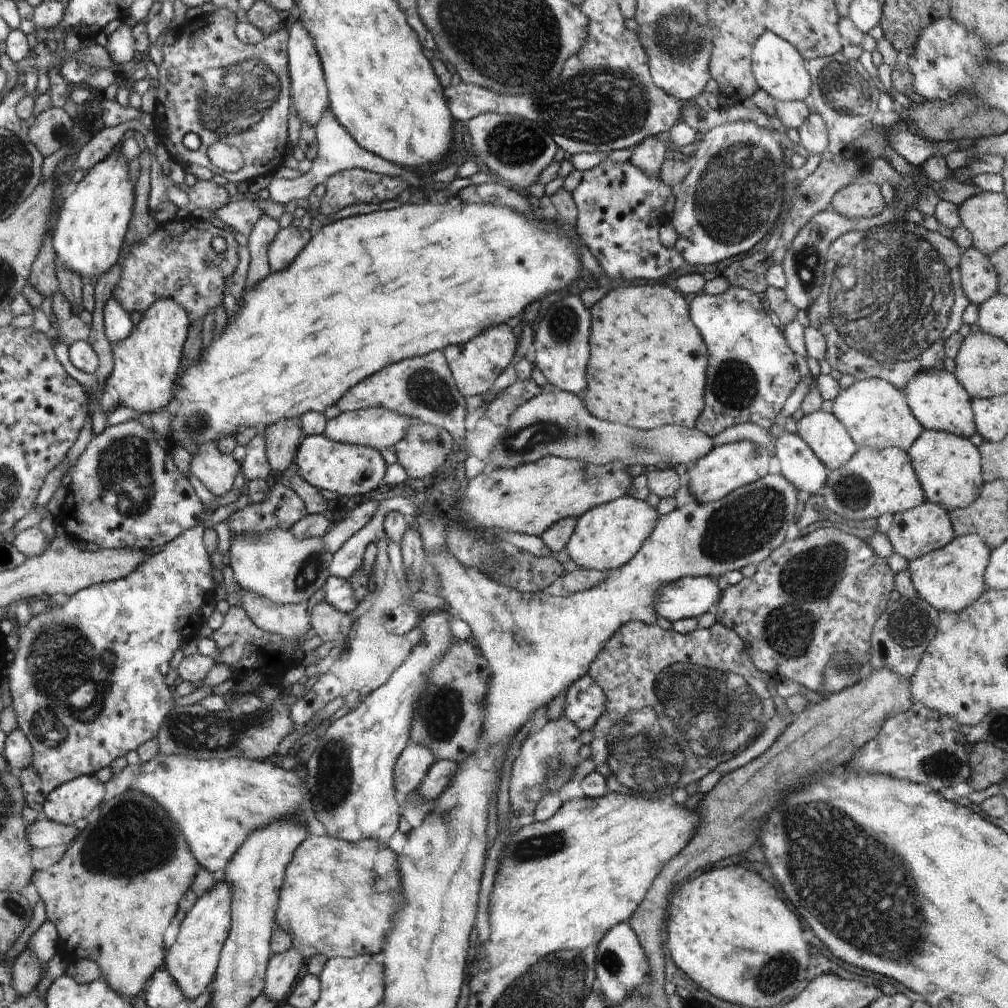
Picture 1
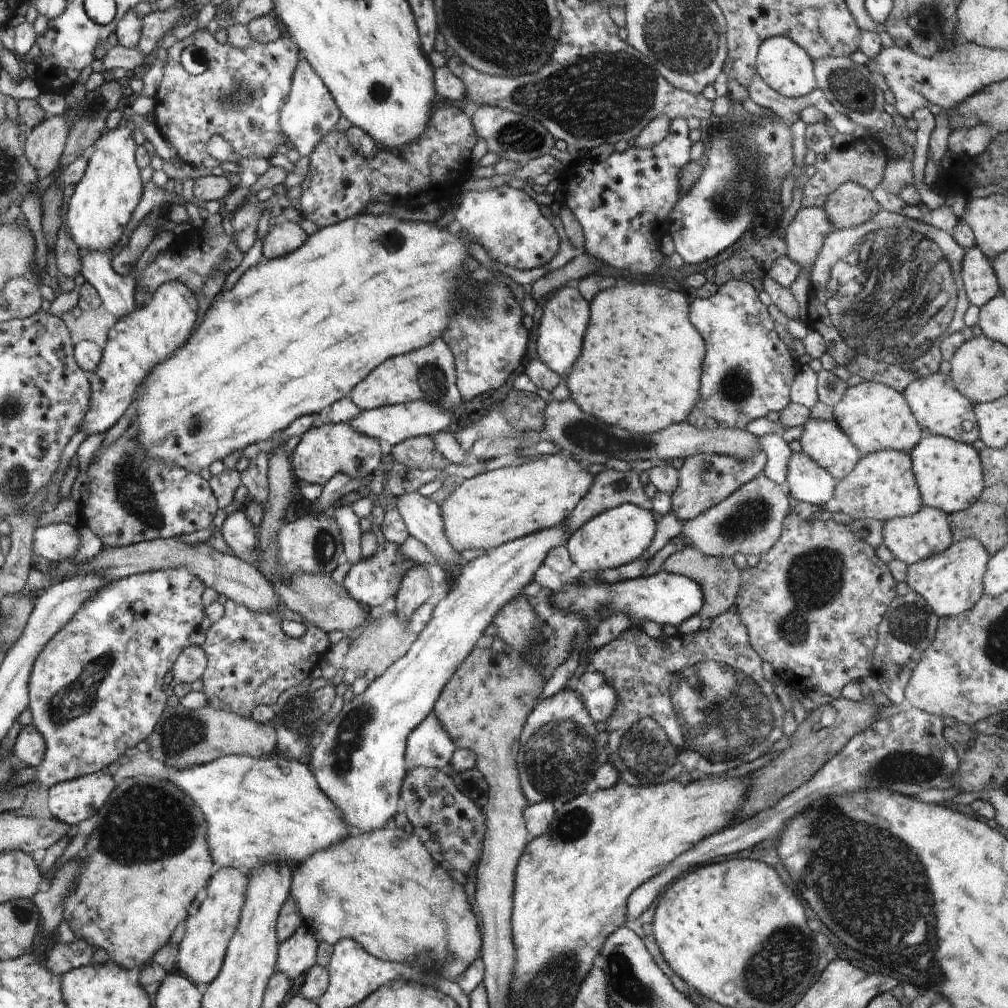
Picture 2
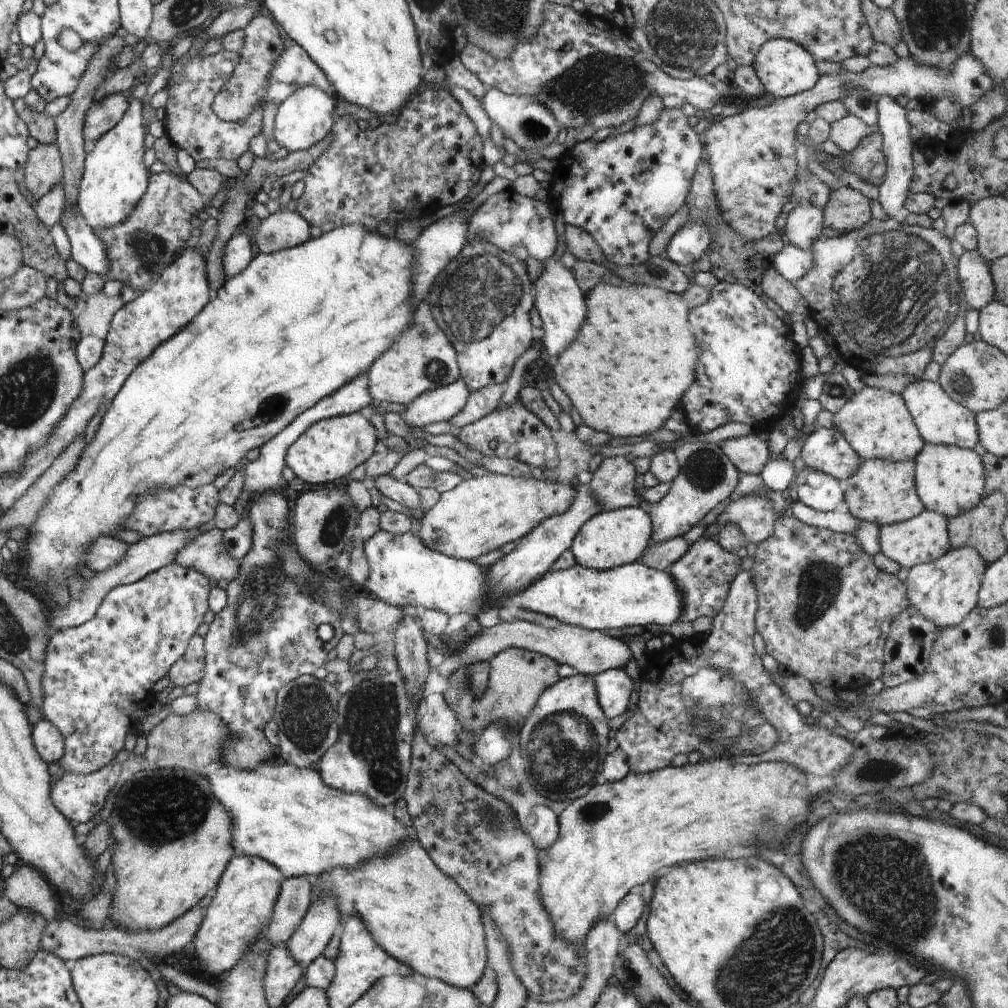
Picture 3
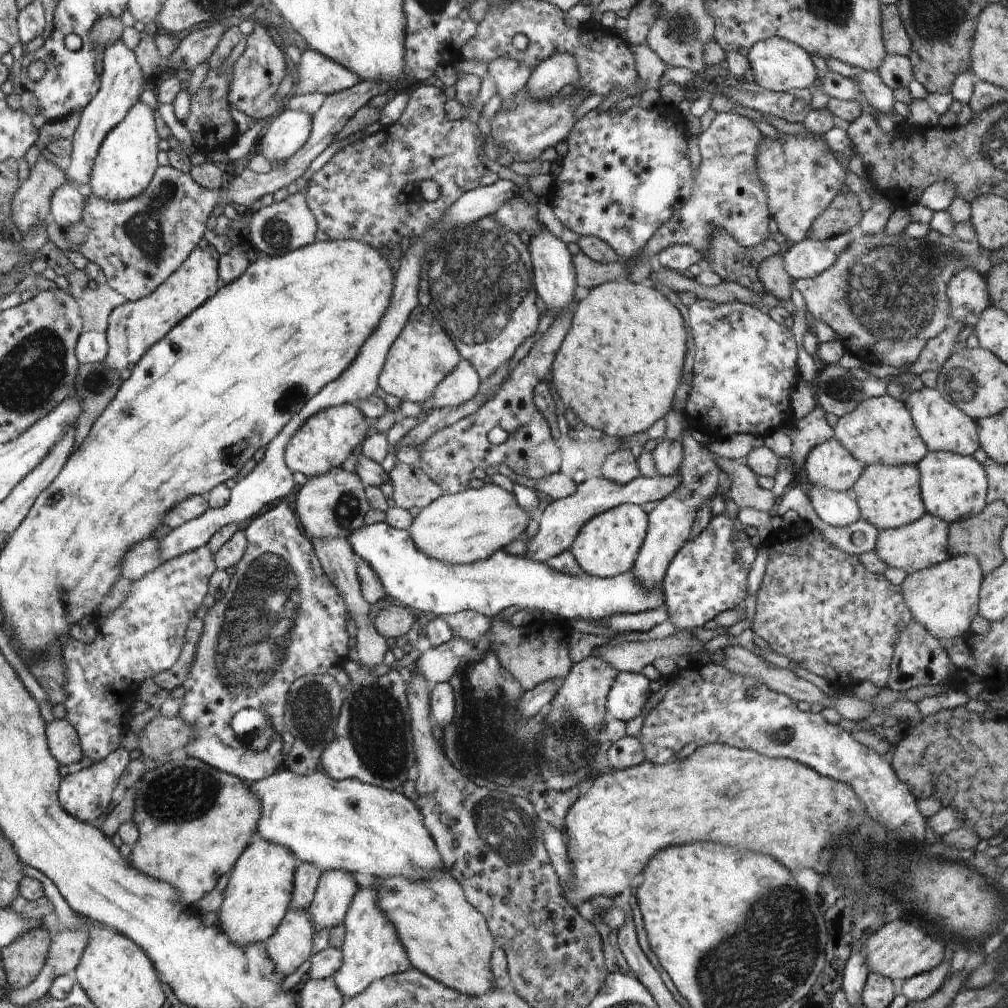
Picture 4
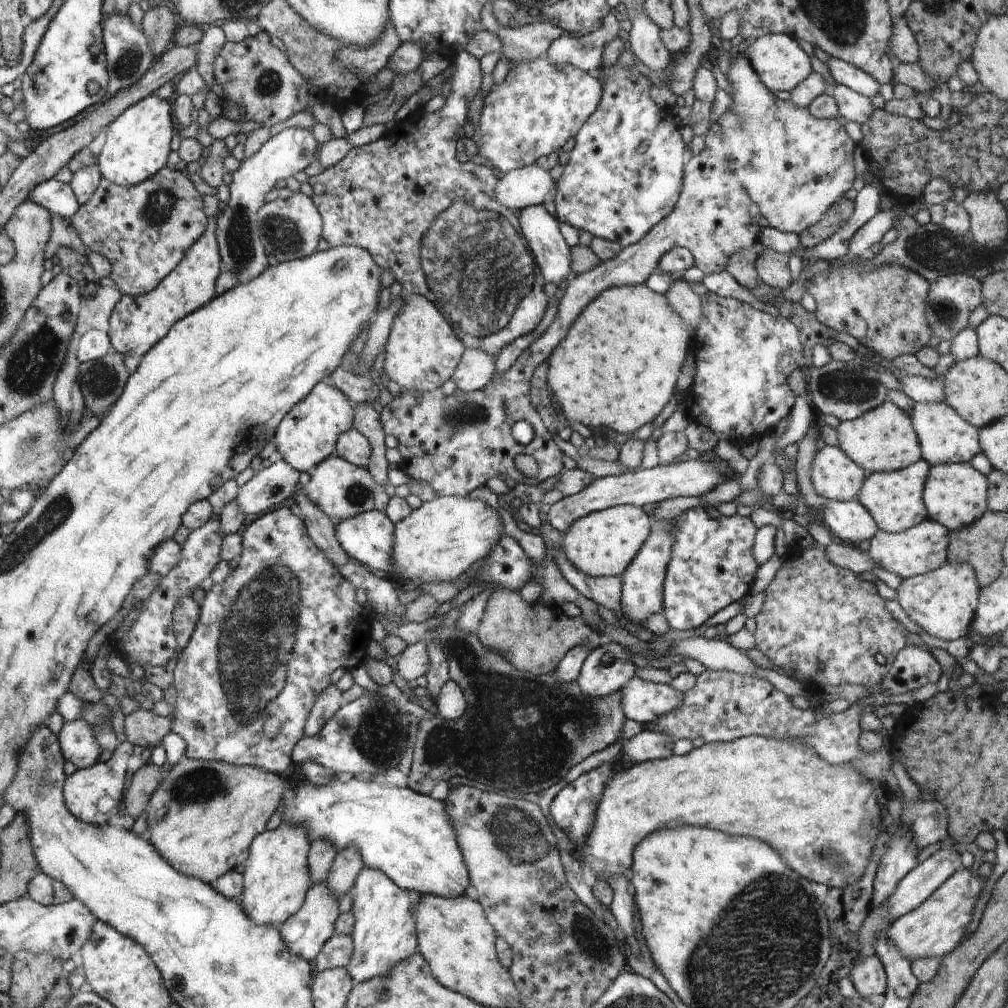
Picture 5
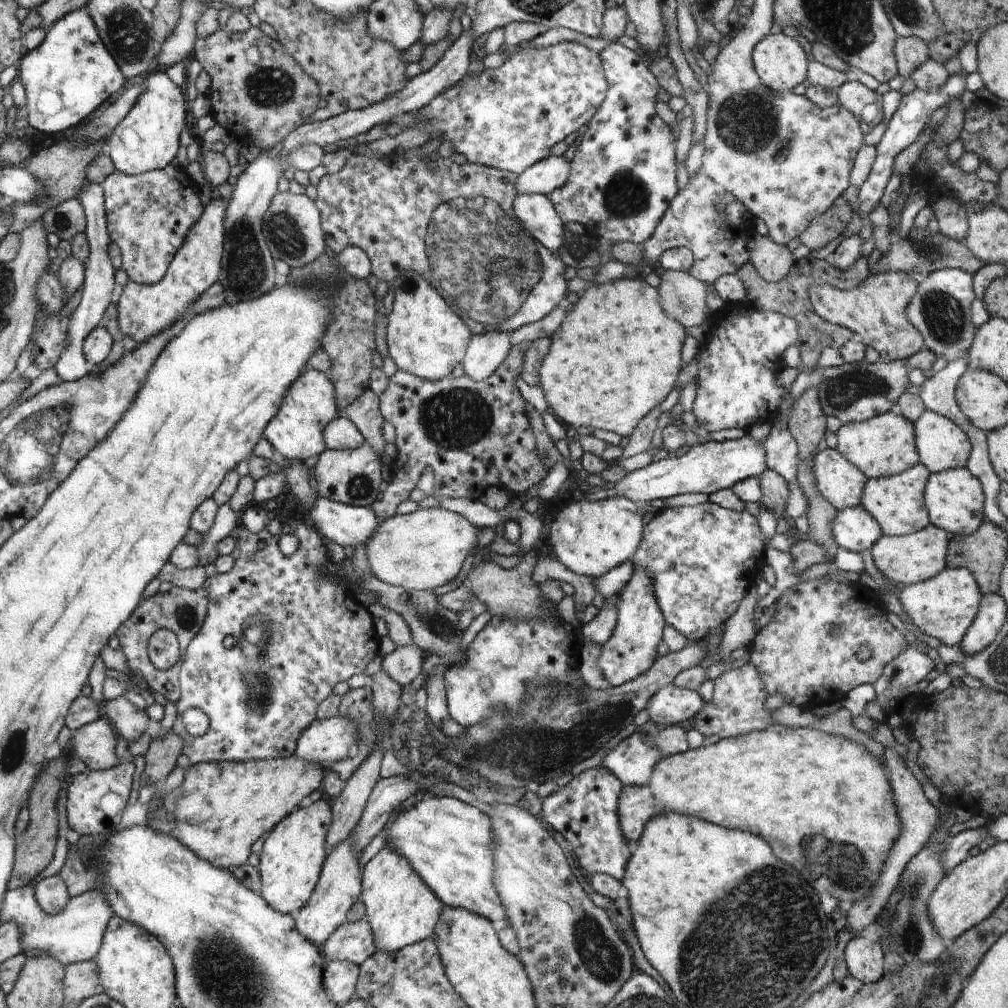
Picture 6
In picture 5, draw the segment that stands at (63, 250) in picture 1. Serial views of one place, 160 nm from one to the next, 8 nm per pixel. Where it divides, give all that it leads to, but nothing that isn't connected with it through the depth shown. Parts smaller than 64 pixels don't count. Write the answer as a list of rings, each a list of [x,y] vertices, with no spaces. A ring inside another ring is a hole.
[[[151,94],[124,109],[108,125],[106,140],[97,156],[101,176],[120,186],[130,186],[154,177],[163,168],[170,154],[170,140],[174,136],[172,104],[156,94]]]

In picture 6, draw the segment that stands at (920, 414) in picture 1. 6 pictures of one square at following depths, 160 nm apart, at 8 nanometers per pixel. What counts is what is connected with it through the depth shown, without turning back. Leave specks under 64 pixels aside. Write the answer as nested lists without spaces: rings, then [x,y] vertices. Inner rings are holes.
[[[927,408],[922,413],[922,416],[914,423],[914,426],[915,445],[919,462],[922,463],[930,473],[967,466],[971,453],[971,442],[955,422]]]

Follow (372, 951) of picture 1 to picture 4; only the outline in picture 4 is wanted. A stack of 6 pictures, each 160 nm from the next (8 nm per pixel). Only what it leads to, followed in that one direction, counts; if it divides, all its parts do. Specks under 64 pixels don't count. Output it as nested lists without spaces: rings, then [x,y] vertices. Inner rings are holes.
[[[437,871],[434,877],[423,881],[411,881],[400,877],[375,879],[372,886],[379,892],[381,907],[387,914],[389,921],[399,932],[401,941],[413,964],[424,975],[431,975],[439,983],[460,991],[465,995],[480,996],[496,991],[493,972],[490,972],[490,952],[492,952],[492,935],[488,932],[488,922],[483,914],[478,914],[467,898],[463,886],[452,878],[448,871]]]

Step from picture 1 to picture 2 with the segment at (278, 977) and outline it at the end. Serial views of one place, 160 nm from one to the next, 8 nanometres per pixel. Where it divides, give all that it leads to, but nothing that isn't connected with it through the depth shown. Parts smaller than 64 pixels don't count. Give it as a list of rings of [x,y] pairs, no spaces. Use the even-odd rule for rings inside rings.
[[[302,925],[294,936],[279,945],[276,971],[286,973],[292,980],[298,978],[317,961],[318,946],[315,932]]]

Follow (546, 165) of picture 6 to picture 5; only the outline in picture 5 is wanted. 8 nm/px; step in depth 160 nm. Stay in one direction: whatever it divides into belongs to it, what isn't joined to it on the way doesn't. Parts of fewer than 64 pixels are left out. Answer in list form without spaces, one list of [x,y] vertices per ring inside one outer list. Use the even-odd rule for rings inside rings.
[[[523,166],[503,173],[495,186],[495,197],[506,207],[521,211],[539,205],[554,188],[550,171],[538,166]]]

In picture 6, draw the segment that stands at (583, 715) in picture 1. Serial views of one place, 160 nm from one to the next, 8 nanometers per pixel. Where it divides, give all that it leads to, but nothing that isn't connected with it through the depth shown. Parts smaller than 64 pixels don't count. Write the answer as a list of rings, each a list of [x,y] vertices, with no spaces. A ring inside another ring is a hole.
[[[673,683],[664,685],[649,700],[648,712],[659,726],[682,725],[693,720],[705,705],[697,691],[677,687]]]

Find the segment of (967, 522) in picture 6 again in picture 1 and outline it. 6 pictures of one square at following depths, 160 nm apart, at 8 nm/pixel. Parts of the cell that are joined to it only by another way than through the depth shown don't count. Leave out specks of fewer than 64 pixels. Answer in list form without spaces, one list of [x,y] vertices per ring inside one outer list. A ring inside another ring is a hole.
[[[923,429],[922,434],[907,450],[917,479],[926,500],[944,507],[946,510],[963,509],[970,506],[983,487],[981,454],[969,438],[946,431]]]

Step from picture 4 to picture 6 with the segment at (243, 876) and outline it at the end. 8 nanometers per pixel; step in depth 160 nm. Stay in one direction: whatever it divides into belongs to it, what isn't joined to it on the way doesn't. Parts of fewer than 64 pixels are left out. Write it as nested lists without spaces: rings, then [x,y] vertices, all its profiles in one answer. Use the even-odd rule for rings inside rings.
[[[323,798],[280,821],[265,838],[259,854],[261,890],[258,894],[276,910],[286,914],[300,910],[315,892],[327,858],[327,838],[332,818],[333,810],[330,810],[328,801]]]

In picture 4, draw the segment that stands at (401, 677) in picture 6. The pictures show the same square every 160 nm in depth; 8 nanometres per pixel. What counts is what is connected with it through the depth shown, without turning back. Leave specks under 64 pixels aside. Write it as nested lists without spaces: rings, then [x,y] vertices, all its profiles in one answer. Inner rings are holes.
[[[484,636],[476,645],[460,637],[452,637],[447,643],[423,650],[414,664],[425,681],[449,682],[462,661],[483,659],[483,654],[490,648],[489,646],[487,636]]]

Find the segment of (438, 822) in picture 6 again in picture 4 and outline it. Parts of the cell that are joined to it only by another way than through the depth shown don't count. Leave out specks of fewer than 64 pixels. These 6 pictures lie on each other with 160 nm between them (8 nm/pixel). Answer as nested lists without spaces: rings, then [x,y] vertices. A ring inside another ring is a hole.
[[[285,767],[270,777],[251,783],[251,791],[259,796],[263,806],[259,822],[261,838],[292,849],[301,862],[314,863],[323,872],[340,869],[375,879],[399,875],[411,881],[423,881],[434,877],[437,871],[446,871],[420,806],[401,791],[374,786],[357,778],[336,780],[321,769],[310,775],[297,775]]]

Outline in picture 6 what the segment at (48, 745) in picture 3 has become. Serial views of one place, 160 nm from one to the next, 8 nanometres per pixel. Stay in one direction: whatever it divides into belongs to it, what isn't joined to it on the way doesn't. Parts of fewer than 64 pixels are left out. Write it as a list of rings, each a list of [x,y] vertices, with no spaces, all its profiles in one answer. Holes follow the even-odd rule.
[[[103,715],[99,716],[94,722],[81,726],[78,730],[72,732],[71,742],[74,756],[80,757],[90,770],[108,770],[122,761],[116,755],[116,731]]]

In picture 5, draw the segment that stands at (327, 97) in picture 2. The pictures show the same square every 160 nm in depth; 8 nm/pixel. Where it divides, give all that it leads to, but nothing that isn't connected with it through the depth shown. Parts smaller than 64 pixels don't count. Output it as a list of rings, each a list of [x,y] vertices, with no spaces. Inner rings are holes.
[[[291,127],[272,135],[254,155],[246,158],[232,172],[229,184],[229,200],[224,209],[218,212],[215,234],[222,254],[222,270],[235,276],[237,285],[246,284],[258,278],[268,266],[268,254],[260,236],[258,214],[266,204],[264,196],[274,188],[280,178],[290,178],[296,172],[304,171],[314,161],[318,142],[312,130]]]

